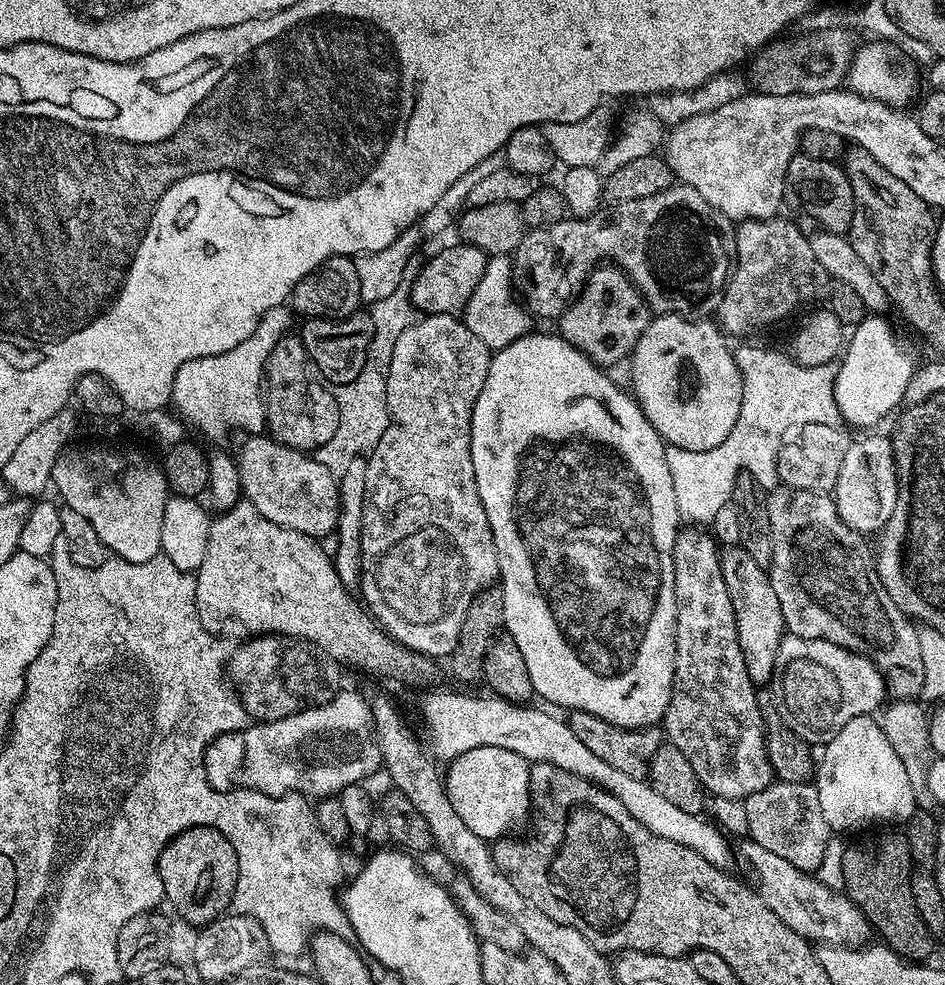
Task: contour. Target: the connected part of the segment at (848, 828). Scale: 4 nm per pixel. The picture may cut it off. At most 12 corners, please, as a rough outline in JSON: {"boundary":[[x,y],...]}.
{"boundary":[[871,715],[823,745],[814,772],[833,833],[903,825],[910,774]]}

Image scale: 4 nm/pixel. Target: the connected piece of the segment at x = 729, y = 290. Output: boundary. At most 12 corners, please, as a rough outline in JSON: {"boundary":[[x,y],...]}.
{"boundary":[[788,220],[736,224],[729,337],[823,301],[830,277]]}

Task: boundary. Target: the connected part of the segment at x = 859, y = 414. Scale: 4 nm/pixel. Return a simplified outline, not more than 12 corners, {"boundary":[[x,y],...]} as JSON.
{"boundary":[[865,315],[836,370],[840,419],[875,429],[918,367],[891,322]]}

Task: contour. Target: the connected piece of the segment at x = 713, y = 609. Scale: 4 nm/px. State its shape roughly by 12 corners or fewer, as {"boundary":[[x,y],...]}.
{"boundary":[[674,546],[662,721],[713,797],[774,782],[721,549]]}

